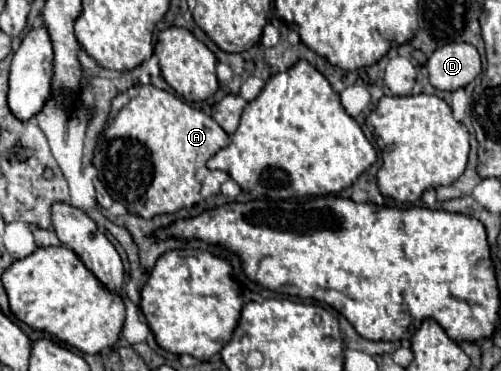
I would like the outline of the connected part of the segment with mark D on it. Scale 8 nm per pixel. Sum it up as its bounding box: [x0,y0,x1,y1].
[426,43,482,91]

